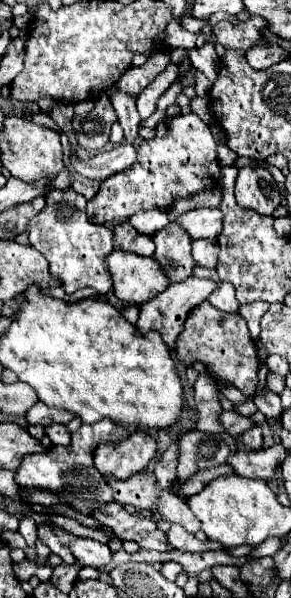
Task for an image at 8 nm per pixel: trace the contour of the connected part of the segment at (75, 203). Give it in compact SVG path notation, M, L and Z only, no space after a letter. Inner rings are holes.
M73 189L51 191L45 199L45 209L31 219L27 233L31 245L49 261L51 275L61 281L67 295L85 287L91 287L97 293L113 291L113 279L109 275L109 267L105 267L105 259L115 249L113 229L91 223L85 215L85 197Z

